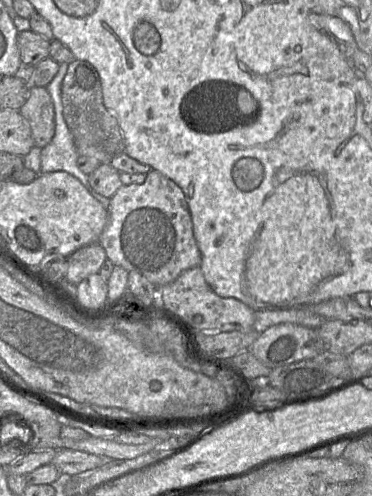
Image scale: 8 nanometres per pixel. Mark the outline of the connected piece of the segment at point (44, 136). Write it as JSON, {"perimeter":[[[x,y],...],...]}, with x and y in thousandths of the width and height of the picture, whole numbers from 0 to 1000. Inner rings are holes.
{"perimeter":[[[81,169],[75,196],[51,220],[75,244],[94,294],[118,298],[148,270],[148,224],[140,198],[121,175]]]}

